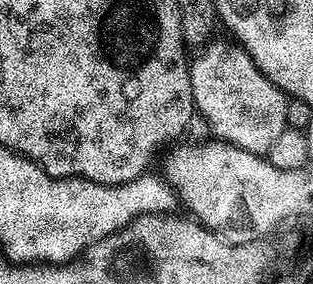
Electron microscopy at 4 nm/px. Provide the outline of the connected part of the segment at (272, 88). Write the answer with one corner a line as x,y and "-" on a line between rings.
213,39
192,54
189,63
191,91
196,112
209,124
214,138
229,145
237,145
243,151
258,155
268,154
271,143
283,135
287,127
287,94
251,59
251,55
236,41

